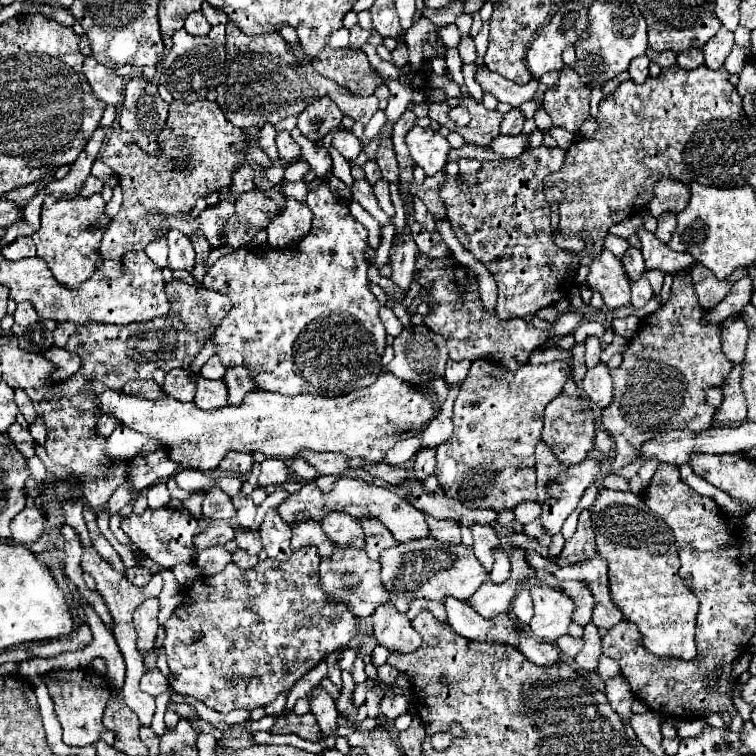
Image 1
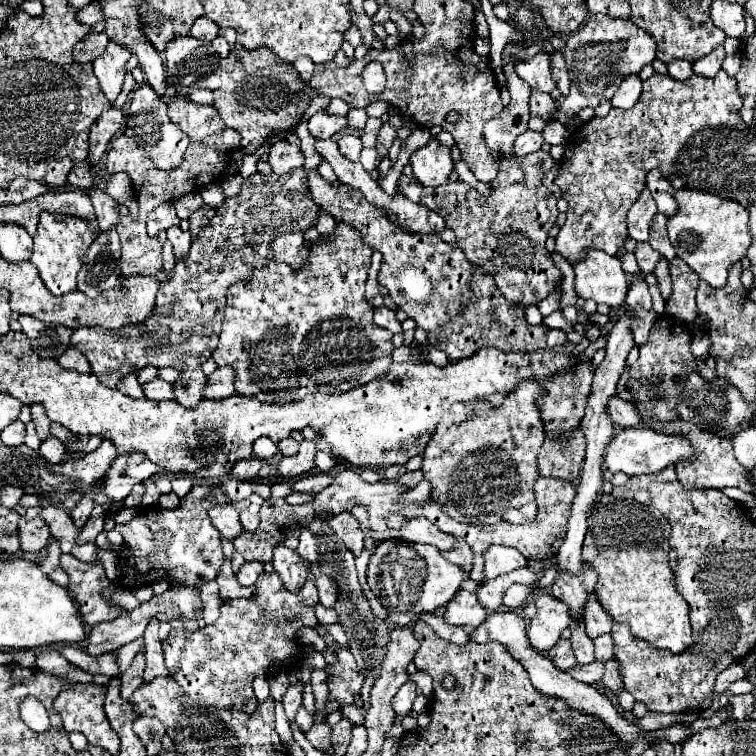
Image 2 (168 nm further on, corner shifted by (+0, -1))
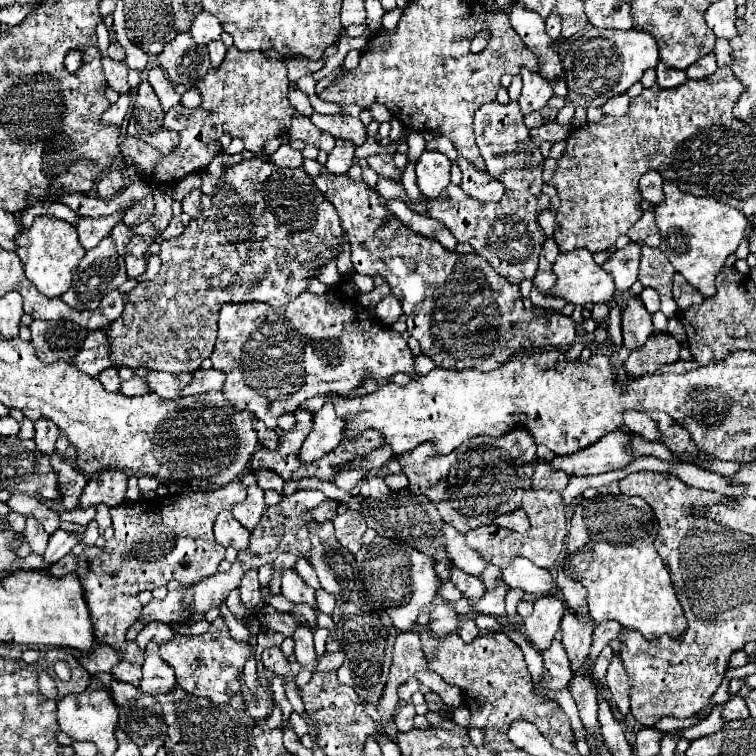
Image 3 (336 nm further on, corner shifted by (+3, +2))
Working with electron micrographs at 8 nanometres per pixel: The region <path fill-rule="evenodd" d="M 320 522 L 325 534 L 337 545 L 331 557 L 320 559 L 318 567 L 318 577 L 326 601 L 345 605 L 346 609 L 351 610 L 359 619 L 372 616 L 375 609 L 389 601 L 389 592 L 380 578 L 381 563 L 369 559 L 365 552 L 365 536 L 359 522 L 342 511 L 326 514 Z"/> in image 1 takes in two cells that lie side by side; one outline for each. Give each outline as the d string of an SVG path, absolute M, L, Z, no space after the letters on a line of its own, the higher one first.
M334 511L320 520L325 534L340 547L354 546L358 549L366 546L364 532L359 522L342 511Z
M337 546L331 557L320 559L318 567L318 577L326 601L345 605L359 619L372 616L375 609L389 601L389 592L380 578L381 563L369 559L365 551L365 547L358 549L354 546Z

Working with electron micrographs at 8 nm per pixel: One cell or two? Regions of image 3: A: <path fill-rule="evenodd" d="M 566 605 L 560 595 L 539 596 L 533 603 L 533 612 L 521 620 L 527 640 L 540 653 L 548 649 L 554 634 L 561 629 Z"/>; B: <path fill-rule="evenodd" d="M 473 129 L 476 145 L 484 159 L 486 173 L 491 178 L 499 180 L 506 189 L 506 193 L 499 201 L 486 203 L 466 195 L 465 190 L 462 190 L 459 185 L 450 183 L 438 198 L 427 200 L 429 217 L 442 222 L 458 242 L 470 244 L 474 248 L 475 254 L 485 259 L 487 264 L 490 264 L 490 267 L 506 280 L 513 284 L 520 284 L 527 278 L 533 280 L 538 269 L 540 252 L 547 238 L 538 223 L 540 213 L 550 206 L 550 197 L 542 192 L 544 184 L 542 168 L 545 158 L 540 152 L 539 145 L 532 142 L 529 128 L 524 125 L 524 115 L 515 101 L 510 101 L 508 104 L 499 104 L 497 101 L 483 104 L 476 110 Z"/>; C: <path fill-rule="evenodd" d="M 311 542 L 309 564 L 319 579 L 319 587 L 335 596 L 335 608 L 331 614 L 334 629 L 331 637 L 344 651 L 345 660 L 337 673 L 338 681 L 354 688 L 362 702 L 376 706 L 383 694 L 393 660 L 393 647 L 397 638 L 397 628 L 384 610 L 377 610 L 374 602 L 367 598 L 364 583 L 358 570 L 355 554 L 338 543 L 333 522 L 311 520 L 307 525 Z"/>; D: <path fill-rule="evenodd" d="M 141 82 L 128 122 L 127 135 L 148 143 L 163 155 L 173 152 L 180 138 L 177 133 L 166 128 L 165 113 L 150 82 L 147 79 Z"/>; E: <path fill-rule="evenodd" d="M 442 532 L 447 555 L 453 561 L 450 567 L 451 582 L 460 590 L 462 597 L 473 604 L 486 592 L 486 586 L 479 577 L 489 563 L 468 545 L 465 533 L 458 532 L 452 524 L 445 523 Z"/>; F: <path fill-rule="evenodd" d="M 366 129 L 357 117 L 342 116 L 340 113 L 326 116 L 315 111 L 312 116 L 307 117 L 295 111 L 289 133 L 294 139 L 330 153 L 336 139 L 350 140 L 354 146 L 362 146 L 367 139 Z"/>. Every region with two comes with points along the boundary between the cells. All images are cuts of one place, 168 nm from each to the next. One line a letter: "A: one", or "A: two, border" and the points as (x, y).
A: one
B: two, border (541, 169), (535, 166), (512, 167), (499, 179)
C: one
D: one
E: two, border (453, 565), (466, 572), (478, 577)
F: two, border (309, 116), (309, 119), (319, 129), (327, 131), (336, 138)

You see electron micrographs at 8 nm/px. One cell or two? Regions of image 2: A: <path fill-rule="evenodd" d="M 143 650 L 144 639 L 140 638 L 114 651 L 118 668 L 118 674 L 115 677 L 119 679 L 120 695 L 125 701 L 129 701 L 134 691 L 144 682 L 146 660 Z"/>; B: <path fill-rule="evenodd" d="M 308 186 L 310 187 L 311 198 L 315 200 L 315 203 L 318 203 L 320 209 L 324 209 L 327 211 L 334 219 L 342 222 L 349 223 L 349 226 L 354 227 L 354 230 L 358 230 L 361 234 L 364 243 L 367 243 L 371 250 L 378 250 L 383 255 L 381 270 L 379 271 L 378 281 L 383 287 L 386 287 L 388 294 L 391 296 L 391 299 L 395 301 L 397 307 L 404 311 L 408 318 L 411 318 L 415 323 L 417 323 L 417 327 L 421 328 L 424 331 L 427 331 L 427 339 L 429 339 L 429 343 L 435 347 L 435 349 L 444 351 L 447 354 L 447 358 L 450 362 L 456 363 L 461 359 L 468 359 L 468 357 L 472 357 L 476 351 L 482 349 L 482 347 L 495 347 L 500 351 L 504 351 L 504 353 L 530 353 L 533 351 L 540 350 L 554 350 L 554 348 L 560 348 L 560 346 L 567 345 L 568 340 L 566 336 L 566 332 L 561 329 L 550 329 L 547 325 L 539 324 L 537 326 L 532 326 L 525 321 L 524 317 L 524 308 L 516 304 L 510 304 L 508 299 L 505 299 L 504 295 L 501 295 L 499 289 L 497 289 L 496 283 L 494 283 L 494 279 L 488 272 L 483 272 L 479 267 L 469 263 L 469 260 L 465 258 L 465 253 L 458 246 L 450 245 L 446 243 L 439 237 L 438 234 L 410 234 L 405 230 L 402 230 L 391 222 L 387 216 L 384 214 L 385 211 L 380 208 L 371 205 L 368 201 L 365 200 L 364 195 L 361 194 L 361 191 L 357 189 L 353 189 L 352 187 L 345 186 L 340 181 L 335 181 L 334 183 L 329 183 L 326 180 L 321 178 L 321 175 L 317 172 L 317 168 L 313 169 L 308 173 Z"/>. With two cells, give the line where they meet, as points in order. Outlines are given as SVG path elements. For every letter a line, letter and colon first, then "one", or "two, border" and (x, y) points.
A: two, border (142, 651), (134, 655), (130, 665), (119, 678)
B: one

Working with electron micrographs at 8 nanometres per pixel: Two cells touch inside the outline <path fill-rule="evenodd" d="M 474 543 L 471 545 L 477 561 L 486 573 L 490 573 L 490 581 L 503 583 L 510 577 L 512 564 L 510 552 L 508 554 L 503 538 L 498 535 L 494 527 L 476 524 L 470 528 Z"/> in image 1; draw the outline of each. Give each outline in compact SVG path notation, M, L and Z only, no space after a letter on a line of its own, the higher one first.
M476 524L470 528L474 543L471 545L477 561L483 566L486 573L490 573L495 563L494 553L496 549L504 548L503 538L498 535L494 527Z
M506 548L496 549L494 553L495 563L493 563L493 569L490 572L490 581L494 583L503 583L510 577L512 564L510 563L510 552L508 554Z

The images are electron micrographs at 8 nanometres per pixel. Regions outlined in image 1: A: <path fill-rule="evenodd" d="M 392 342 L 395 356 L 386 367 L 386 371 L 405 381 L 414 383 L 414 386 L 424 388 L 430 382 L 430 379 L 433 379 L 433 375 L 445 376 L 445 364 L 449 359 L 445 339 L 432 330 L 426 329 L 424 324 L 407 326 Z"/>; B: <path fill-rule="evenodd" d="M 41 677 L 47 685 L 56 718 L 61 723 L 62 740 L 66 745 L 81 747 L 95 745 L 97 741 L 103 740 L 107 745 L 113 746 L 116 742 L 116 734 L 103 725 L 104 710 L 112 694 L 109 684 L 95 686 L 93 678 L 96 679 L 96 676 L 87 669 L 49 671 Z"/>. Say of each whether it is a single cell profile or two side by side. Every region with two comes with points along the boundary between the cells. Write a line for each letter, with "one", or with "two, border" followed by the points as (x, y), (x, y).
A: one
B: one

